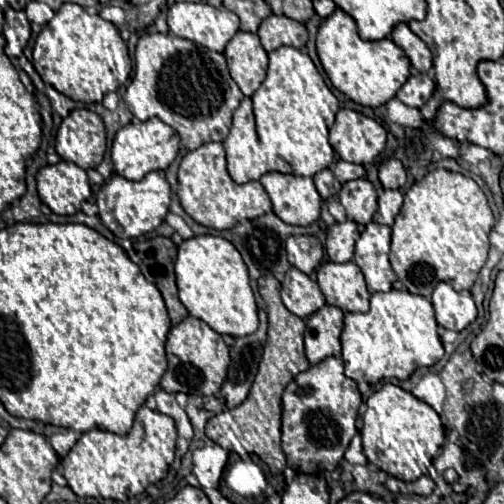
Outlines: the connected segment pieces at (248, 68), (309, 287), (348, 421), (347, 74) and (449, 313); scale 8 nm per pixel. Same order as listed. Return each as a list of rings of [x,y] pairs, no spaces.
[[[236,32],[224,50],[230,74],[244,96],[252,96],[262,84],[268,70],[268,54],[260,44],[258,34]]]
[[[290,268],[282,280],[282,302],[284,306],[300,316],[300,318],[310,318],[316,310],[320,310],[324,302],[324,294],[320,292],[320,286],[304,272]]]
[[[340,356],[324,358],[296,374],[282,394],[282,450],[288,466],[298,474],[322,474],[334,470],[356,434],[360,404],[362,398],[358,386],[354,380],[344,376]]]
[[[336,8],[318,28],[316,34],[316,48],[322,62],[324,72],[328,74],[332,86],[344,94],[348,94],[356,104],[362,106],[382,106],[390,98],[394,98],[396,90],[408,80],[410,76],[410,62],[392,40],[376,40],[368,42],[358,36],[356,22],[344,10]]]
[[[438,282],[432,292],[432,306],[436,310],[436,320],[448,330],[464,330],[476,318],[476,304],[470,292],[456,292],[446,282]]]

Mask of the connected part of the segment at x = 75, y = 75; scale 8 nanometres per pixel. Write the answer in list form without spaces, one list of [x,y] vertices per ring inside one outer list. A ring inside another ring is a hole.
[[[72,2],[62,4],[36,36],[32,64],[44,82],[84,104],[102,102],[106,92],[116,92],[120,84],[126,84],[133,70],[127,42],[122,40],[116,26],[102,20],[98,14],[88,14],[82,6]]]

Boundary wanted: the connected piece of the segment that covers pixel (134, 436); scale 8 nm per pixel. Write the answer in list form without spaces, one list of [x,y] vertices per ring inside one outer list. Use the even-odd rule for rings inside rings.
[[[140,406],[134,416],[134,424],[126,436],[102,430],[84,432],[72,446],[72,450],[62,458],[64,478],[78,496],[102,496],[126,502],[130,496],[138,496],[140,492],[144,492],[148,484],[154,484],[166,476],[168,466],[174,460],[174,450],[174,420],[166,414],[150,410],[148,406]]]

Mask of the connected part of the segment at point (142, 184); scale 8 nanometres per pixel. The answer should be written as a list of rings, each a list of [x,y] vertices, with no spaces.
[[[148,172],[140,182],[126,180],[124,176],[108,178],[96,194],[98,216],[102,224],[118,238],[136,238],[162,224],[170,208],[170,184],[158,172]]]

